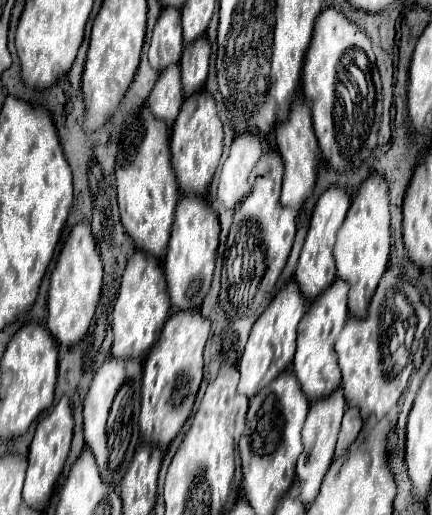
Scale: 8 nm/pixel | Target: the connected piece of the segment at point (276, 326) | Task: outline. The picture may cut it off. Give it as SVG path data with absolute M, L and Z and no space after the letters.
M291 281L285 291L281 291L271 305L261 313L261 317L255 321L247 347L243 351L243 357L239 361L239 371L241 371L241 383L239 383L239 393L245 397L257 395L257 391L263 387L263 379L269 373L269 367L275 361L279 361L279 371L283 371L295 355L295 339L297 339L297 323L305 315L305 303L297 291L297 285Z

